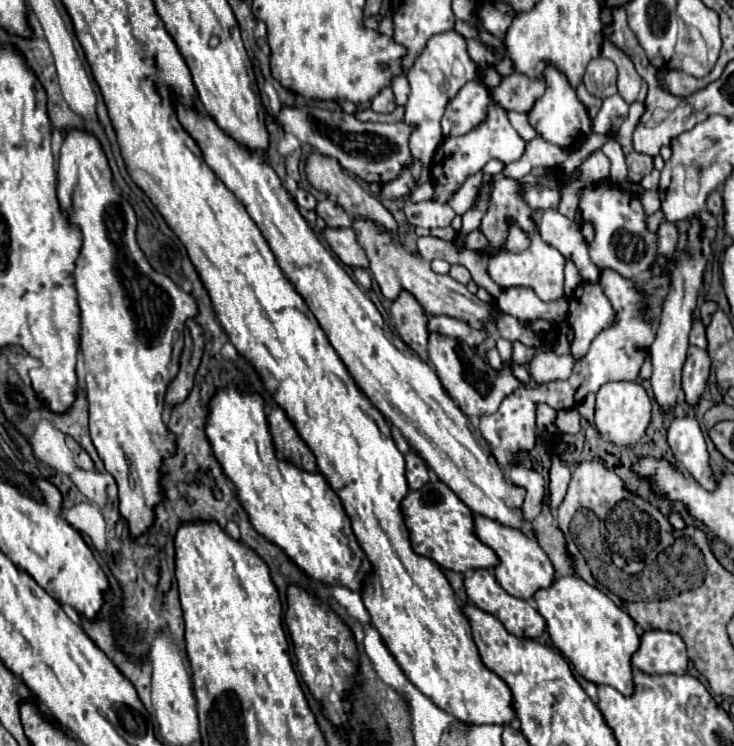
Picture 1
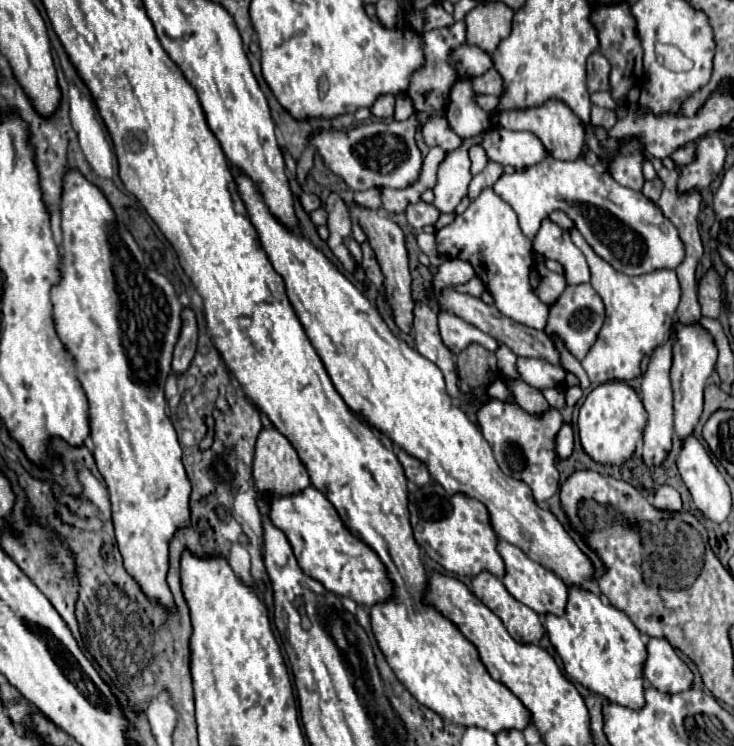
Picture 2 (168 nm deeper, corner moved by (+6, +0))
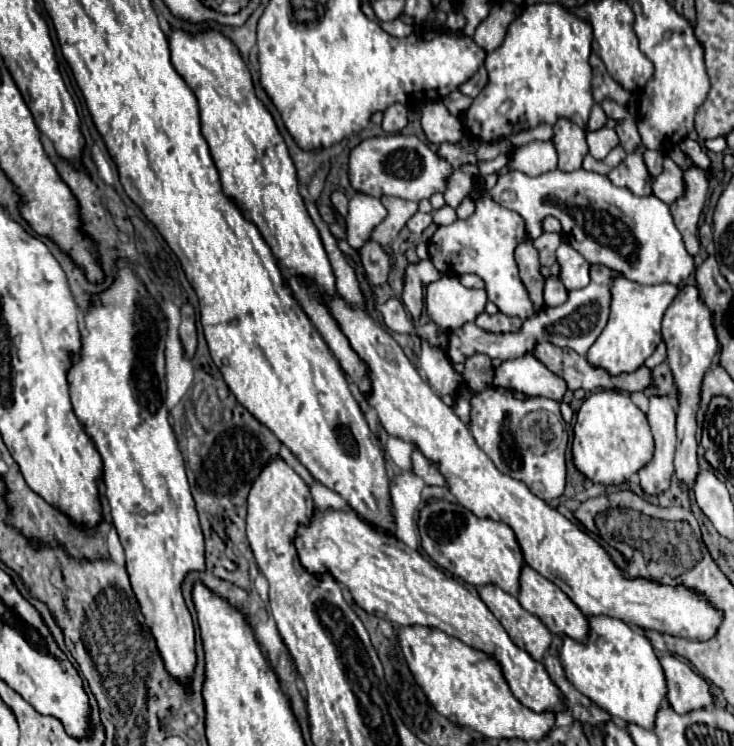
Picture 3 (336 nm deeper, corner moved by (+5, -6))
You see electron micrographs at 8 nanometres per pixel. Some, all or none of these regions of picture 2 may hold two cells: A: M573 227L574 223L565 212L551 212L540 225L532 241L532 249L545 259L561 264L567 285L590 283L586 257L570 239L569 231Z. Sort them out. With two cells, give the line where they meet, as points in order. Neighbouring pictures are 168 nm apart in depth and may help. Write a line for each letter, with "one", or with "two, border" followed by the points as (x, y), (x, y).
A: two, border (547, 216), (553, 223), (569, 230)

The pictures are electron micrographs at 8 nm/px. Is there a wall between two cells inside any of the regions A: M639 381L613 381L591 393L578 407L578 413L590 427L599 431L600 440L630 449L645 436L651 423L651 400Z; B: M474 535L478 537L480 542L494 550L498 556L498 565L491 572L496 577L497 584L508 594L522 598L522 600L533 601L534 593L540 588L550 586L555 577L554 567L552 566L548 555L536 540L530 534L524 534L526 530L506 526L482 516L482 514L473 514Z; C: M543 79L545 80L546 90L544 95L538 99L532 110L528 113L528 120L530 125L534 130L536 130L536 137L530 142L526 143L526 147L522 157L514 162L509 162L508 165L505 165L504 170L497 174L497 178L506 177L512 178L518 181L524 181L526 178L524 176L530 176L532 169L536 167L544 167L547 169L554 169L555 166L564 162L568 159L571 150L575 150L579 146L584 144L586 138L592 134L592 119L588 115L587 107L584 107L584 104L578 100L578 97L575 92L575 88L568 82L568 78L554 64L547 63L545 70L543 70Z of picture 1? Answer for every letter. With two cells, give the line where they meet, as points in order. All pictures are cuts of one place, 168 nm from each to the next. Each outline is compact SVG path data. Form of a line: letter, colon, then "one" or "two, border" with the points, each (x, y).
A: two, border (595, 393), (594, 423), (596, 428)
B: one
C: two, border (537, 134), (539, 133), (545, 139), (561, 145), (569, 151)

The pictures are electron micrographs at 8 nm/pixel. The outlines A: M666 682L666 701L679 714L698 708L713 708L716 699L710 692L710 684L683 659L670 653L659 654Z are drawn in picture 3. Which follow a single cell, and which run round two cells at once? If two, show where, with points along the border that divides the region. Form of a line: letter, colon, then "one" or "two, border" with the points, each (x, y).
A: one

